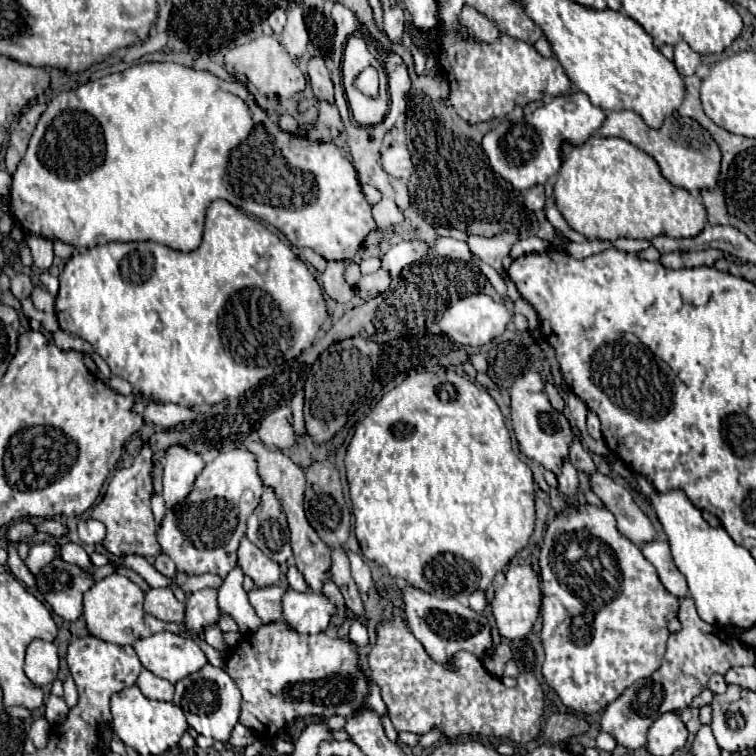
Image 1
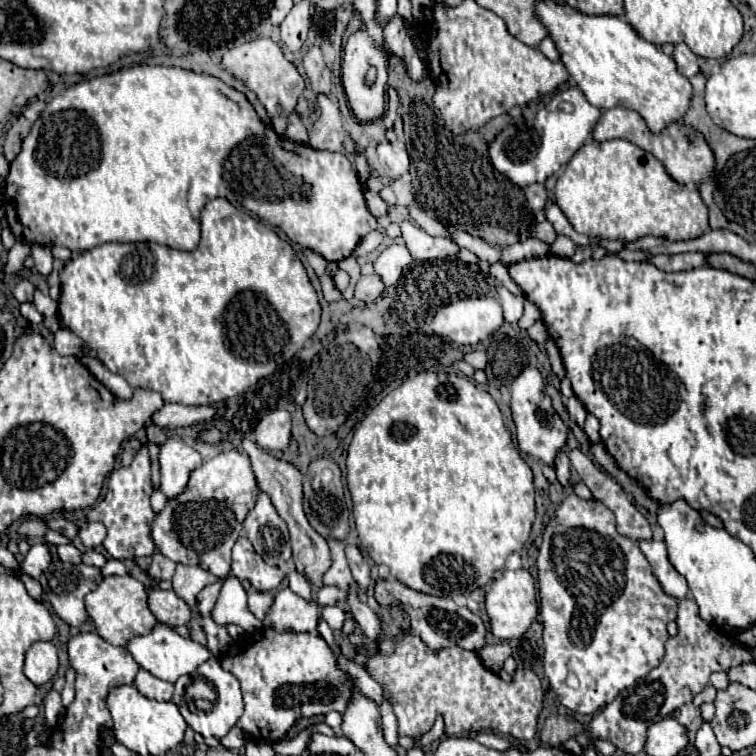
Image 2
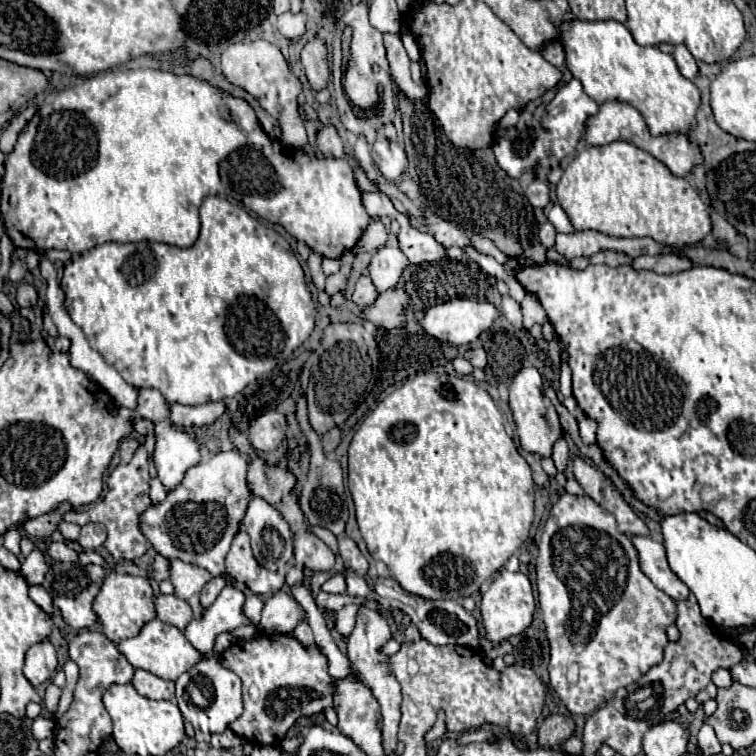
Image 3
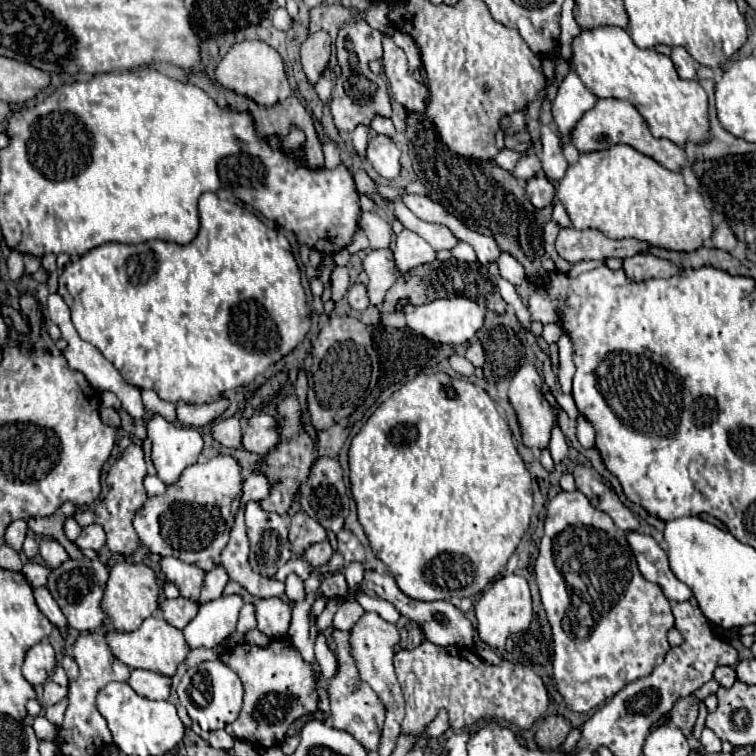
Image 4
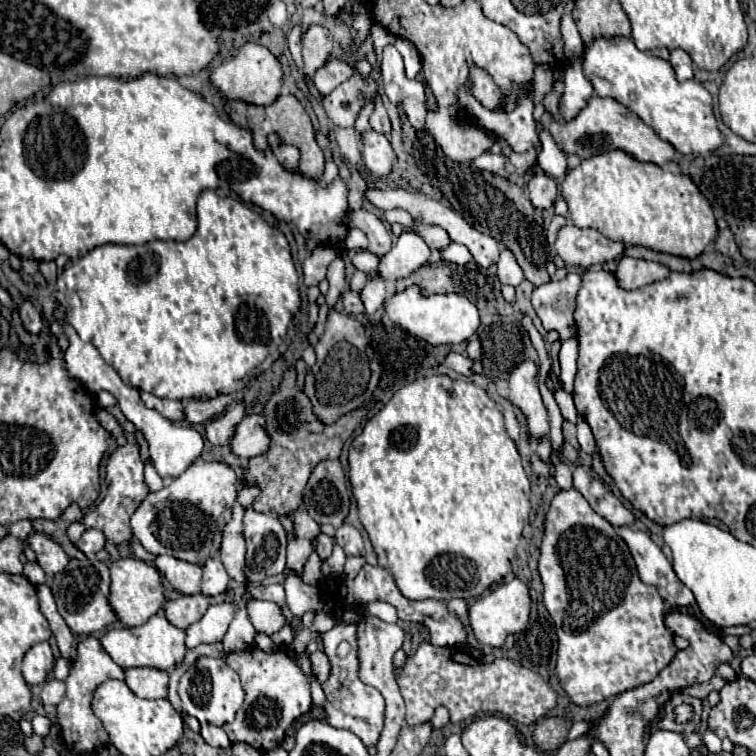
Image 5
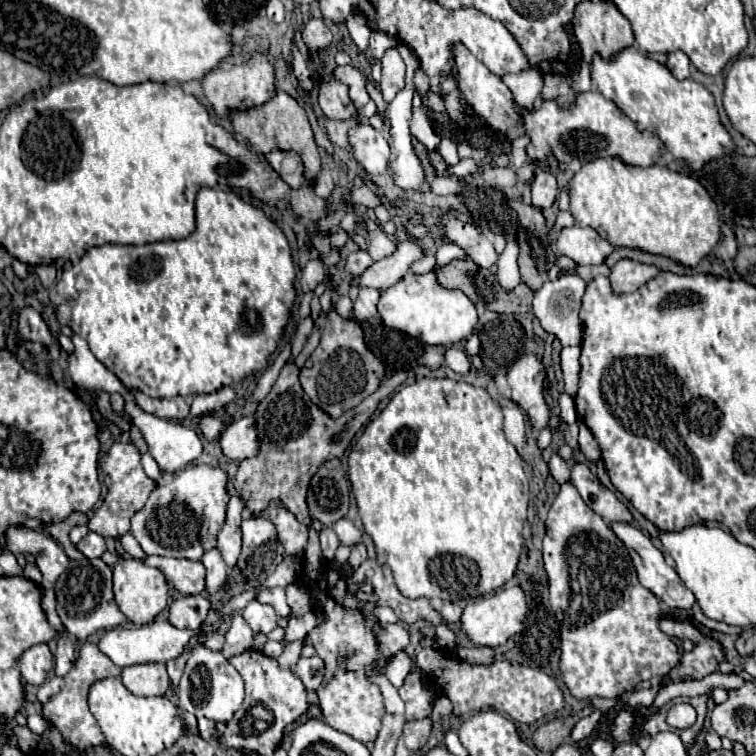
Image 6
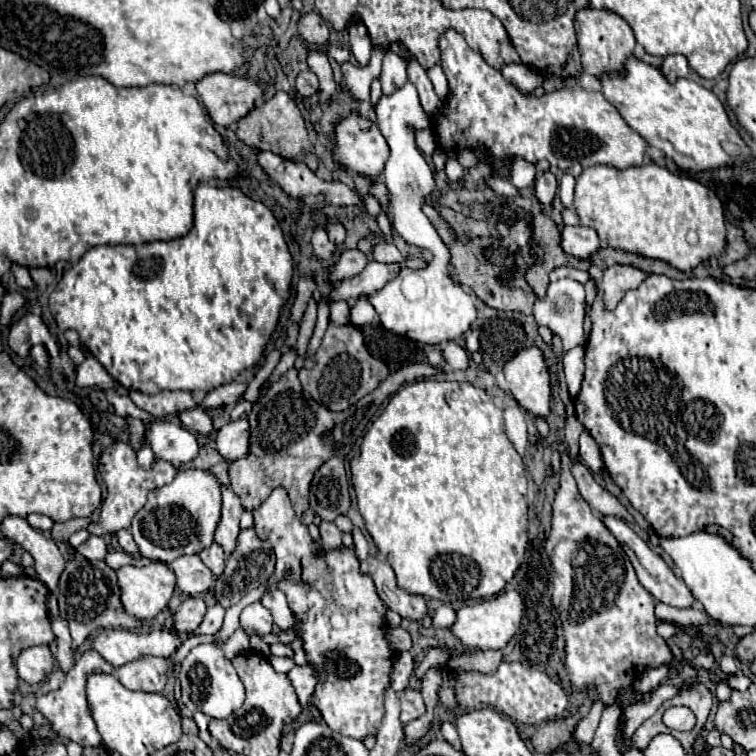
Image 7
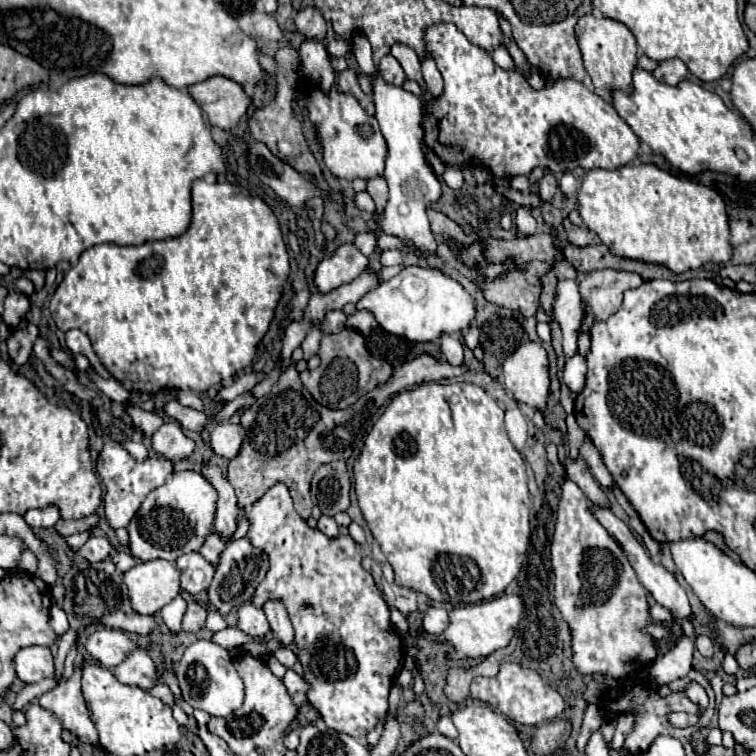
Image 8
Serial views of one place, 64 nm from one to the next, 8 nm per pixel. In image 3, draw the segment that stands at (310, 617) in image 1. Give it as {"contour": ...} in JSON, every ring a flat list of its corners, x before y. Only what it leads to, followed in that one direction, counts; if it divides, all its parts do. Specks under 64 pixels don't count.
{"contour":[[280,590,264,600,258,630,264,634,290,634,302,618,306,618,306,614,292,594]]}

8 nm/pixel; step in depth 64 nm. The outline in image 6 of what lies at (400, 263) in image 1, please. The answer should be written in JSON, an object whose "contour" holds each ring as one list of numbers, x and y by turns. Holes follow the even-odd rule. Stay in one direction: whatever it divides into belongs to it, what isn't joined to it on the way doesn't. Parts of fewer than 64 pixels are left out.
{"contour":[[358,250,358,252,354,252,354,254,350,254,350,256,346,258,346,272,352,274,352,276,362,274,370,264,372,264,372,258,368,256,368,252],[360,290,356,302,354,302,354,320,362,322,362,320,370,320,377,316,377,303,380,290]]}

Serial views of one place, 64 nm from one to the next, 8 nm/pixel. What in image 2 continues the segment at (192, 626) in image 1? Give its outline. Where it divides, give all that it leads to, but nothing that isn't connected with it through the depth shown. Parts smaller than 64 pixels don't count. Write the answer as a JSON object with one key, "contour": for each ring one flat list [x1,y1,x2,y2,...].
{"contour":[[218,580,218,582,214,582,212,586,206,586,206,588,198,594,196,606,198,606,198,612,200,612,202,616,210,616,210,610,214,608,214,602,216,602,216,598,218,598,220,586,222,586,222,582]]}

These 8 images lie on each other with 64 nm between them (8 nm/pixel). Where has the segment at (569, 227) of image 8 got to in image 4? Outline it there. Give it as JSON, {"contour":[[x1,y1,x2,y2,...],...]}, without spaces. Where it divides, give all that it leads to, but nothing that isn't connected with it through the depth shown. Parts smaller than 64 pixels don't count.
{"contour":[[562,228,556,238,558,254,568,260,570,264,582,260,608,260,608,258,628,258,642,250,648,244,628,238,628,240,610,240,600,230,576,228]]}

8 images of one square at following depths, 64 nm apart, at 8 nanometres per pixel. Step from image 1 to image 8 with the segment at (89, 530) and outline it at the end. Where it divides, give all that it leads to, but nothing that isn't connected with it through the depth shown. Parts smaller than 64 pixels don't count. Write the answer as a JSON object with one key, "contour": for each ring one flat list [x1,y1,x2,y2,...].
{"contour":[[90,536,88,542,78,550,80,556,84,556,88,562,102,562,110,556,112,546,106,536]]}

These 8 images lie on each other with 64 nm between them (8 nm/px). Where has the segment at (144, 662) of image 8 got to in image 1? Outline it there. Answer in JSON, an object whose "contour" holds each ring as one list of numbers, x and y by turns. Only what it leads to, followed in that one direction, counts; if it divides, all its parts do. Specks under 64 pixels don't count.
{"contour":[[142,670,140,672,136,686,140,688,140,692,146,698,152,698,152,700,166,700,166,702,170,702,172,696,174,696,174,684,166,682,164,678,154,676,150,670]]}

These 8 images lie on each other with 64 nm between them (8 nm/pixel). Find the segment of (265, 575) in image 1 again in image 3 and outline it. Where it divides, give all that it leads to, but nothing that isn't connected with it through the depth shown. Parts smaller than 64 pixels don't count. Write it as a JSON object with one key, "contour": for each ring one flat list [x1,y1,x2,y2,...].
{"contour":[[244,530,236,532,232,540,230,552,226,556,226,574,230,580,244,582,258,596,276,594,284,586,284,574,268,572,266,568,258,566,258,562,254,562,250,536]]}

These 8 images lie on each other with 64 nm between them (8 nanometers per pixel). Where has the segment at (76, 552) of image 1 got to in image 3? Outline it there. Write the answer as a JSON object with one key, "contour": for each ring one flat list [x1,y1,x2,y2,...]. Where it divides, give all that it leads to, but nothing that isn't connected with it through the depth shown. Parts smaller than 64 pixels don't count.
{"contour":[[48,542,48,556,54,562,76,562,78,554,62,542]]}

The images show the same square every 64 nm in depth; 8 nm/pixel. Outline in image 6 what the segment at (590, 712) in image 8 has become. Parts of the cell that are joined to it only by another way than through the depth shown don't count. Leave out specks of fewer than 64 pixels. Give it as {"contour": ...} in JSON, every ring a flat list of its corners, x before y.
{"contour":[[596,708,590,716,582,718,582,720,574,726,574,730,572,730,572,740,574,742,580,742,586,738,590,738,592,732,594,732,594,728,596,728,598,722,600,722,600,716,602,716,602,712]]}

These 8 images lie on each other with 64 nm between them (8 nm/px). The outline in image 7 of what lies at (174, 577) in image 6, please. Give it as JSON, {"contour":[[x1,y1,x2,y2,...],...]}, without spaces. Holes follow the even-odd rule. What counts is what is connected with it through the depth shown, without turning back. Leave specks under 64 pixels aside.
{"contour":[[110,551,106,555,105,562,115,571,125,565,145,566,153,562,147,558,129,558,123,551],[192,554,192,556,180,556,174,562,170,562,168,566,176,574,178,588,182,592,190,594,190,596,208,592,210,586,212,586,212,582,214,582,212,570,206,568,204,562,196,554]]}

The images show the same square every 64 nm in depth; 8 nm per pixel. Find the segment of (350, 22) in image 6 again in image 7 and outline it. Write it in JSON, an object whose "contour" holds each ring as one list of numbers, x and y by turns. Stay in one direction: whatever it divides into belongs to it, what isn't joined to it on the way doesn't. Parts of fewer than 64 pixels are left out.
{"contour":[[352,22,348,26,348,34,350,34,350,50,352,50,352,56,358,60,360,66,368,66,372,44,370,44,370,38,366,34,366,28,362,26,362,22]]}

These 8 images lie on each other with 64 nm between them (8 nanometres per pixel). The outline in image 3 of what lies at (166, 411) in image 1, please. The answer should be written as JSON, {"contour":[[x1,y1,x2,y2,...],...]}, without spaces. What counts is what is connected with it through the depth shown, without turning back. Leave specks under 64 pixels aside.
{"contour":[[208,402,202,406,184,406,184,404,172,404,170,406,170,422,176,426,184,428,194,428,194,426,208,426,216,418,220,418,226,410,224,402]]}

